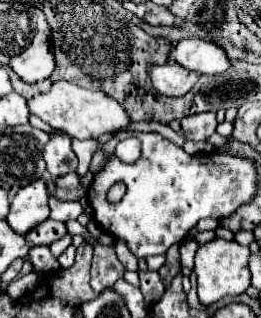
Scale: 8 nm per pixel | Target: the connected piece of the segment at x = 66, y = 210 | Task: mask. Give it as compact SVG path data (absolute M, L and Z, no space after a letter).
M50 197L50 217L56 221L68 221L78 219L82 215L82 205L78 201L58 201L56 197Z

